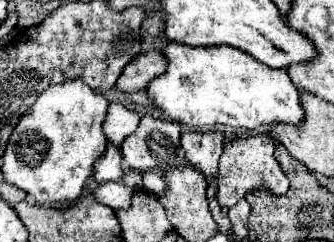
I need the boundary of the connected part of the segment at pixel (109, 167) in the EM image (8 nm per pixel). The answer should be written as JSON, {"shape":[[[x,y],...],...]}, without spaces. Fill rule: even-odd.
{"shape":[[[108,144],[104,156],[100,156],[94,164],[94,178],[96,182],[118,182],[122,178],[122,152],[118,146]]]}

